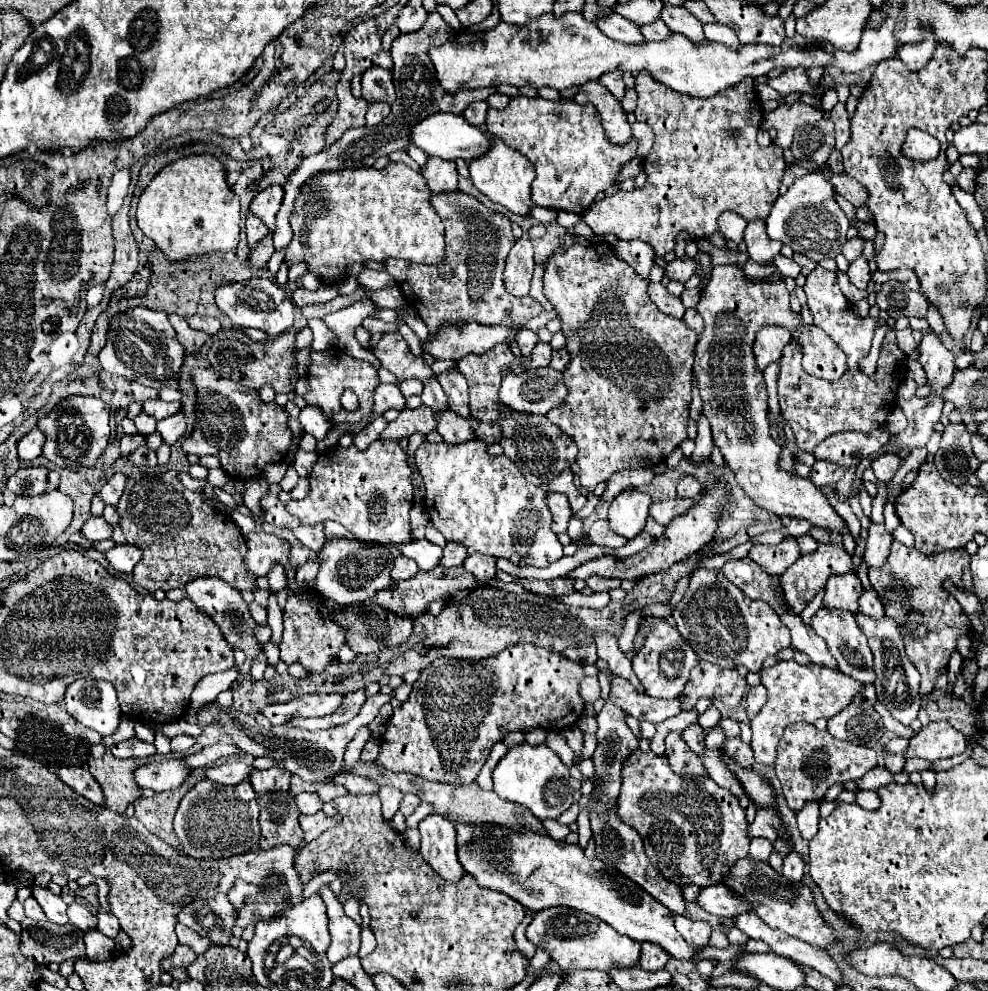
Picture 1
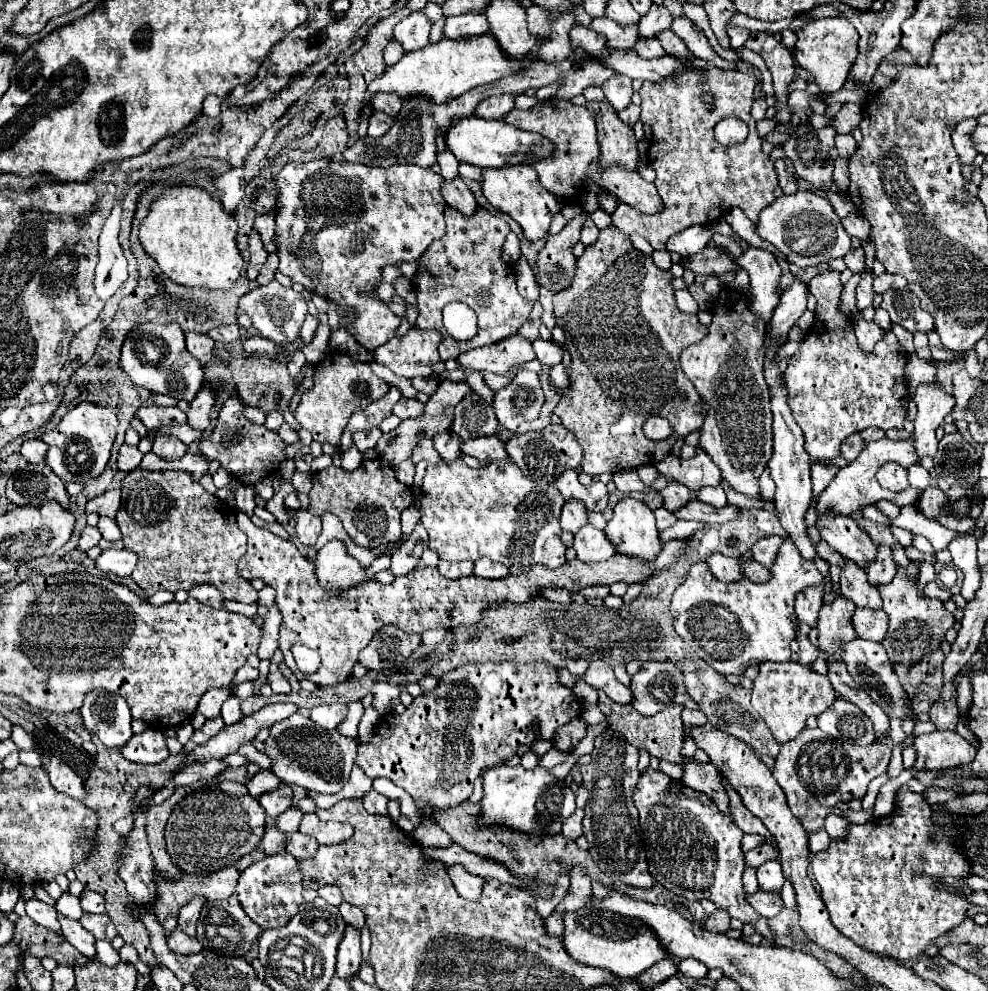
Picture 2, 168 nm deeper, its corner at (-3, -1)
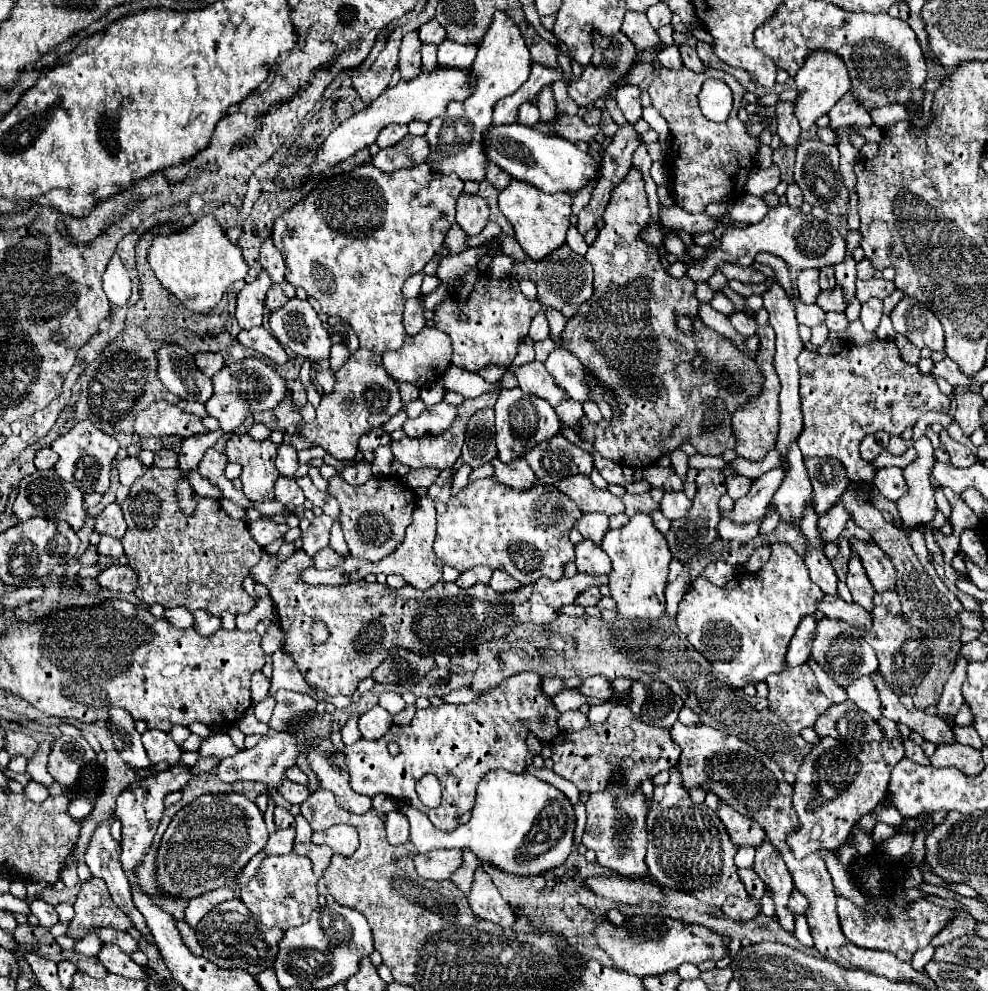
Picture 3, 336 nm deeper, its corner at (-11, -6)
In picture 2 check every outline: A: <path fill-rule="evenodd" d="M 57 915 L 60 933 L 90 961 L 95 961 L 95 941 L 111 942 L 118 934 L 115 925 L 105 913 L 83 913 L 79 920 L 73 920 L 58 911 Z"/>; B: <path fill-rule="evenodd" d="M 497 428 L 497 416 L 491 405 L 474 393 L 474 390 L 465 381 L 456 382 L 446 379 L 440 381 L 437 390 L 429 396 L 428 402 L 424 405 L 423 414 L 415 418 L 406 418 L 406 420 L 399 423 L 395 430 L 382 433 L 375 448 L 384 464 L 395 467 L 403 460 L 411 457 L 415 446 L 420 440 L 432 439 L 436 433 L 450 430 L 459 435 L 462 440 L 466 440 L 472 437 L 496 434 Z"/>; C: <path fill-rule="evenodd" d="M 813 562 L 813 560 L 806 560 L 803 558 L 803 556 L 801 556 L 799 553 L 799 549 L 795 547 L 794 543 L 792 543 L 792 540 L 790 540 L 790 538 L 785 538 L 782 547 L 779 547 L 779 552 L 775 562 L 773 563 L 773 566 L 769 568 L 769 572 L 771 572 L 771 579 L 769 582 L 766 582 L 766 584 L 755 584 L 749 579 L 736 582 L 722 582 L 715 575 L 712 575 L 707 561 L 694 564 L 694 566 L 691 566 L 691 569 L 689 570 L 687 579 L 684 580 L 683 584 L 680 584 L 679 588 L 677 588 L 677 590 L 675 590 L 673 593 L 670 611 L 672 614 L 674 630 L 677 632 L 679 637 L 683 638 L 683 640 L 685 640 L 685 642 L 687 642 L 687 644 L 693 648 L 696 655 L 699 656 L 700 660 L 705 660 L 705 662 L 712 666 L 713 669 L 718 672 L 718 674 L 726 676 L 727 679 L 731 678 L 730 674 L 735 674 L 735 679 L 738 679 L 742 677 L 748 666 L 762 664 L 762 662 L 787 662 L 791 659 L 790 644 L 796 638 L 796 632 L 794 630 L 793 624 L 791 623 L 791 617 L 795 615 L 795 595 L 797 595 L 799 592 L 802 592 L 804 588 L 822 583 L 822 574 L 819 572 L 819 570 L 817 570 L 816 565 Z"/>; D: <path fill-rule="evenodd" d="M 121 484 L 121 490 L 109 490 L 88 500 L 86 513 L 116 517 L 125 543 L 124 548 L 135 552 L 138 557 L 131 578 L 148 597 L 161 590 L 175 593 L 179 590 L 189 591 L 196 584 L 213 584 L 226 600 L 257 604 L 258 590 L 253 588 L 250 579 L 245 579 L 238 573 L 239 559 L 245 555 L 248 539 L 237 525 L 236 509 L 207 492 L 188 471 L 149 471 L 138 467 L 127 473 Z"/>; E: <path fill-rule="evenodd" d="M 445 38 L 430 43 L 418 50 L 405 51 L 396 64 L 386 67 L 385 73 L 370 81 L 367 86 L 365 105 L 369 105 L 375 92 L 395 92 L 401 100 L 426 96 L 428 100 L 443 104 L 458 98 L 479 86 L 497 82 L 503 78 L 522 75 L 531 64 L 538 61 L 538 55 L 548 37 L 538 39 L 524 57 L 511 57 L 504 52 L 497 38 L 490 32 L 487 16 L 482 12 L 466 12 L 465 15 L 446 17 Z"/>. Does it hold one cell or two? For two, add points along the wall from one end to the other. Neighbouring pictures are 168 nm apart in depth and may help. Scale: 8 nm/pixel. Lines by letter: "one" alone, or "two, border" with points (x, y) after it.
A: two, border (79, 920), (87, 930), (96, 940)
B: two, border (473, 393), (469, 392), (466, 394), (454, 406), (450, 429)
C: one
D: two, border (121, 489), (120, 505), (115, 512), (116, 516)
E: two, border (489, 31), (478, 35), (468, 35), (453, 39), (445, 38)

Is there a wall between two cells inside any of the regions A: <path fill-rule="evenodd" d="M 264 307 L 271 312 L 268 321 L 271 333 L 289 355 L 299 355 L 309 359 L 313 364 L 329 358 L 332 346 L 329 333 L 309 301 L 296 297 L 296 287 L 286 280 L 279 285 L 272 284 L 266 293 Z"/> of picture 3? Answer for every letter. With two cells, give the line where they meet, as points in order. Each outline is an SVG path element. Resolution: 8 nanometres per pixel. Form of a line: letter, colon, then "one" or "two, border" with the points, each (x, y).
A: two, border (295, 295), (283, 306), (271, 312)

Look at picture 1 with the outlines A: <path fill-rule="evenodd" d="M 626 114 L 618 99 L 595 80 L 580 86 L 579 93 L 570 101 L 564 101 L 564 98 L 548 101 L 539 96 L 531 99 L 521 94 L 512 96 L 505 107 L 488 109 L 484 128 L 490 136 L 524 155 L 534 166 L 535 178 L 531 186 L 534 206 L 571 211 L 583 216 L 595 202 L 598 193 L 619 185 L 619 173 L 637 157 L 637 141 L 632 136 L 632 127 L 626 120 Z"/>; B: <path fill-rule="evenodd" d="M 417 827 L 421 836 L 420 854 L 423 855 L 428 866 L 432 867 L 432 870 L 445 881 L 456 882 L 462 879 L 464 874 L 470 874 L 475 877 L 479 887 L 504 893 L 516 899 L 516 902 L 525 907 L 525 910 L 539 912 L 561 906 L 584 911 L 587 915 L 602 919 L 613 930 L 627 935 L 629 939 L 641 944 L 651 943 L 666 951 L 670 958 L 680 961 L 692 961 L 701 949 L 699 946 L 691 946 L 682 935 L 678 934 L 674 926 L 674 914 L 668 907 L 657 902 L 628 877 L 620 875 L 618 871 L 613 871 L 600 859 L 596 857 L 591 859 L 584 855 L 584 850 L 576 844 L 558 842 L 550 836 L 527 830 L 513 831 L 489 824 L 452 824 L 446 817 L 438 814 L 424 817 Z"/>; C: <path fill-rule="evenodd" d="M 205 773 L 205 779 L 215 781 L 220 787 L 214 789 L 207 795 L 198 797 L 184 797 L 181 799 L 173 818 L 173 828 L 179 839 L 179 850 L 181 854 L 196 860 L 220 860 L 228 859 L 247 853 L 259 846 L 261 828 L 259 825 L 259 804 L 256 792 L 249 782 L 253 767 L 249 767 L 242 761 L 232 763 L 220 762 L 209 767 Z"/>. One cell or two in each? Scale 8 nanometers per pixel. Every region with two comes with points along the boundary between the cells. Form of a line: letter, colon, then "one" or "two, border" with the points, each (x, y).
A: two, border (573, 100), (580, 104), (590, 103), (595, 108), (609, 142), (623, 145), (632, 137)
B: two, border (455, 824), (457, 859), (466, 873)
C: two, border (248, 781), (244, 780), (233, 785), (220, 785)

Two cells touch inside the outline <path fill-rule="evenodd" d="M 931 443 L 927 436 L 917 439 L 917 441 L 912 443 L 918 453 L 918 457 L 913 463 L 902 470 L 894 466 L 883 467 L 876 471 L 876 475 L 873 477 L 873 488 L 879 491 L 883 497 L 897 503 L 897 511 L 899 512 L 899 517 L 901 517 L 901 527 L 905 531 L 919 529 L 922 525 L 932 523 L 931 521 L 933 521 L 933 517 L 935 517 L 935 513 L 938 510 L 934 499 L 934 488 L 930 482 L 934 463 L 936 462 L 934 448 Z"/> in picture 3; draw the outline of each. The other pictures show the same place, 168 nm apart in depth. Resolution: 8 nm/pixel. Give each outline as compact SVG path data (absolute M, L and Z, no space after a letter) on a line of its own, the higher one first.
M927 436L914 441L912 446L917 450L918 457L909 466L902 469L908 489L896 501L896 506L899 517L901 517L901 527L905 531L919 529L922 525L932 523L938 510L934 499L934 488L930 482L936 462L931 443Z
M883 467L876 471L873 477L872 486L879 493L890 499L897 501L902 495L907 492L907 483L903 478L902 470L899 467Z

